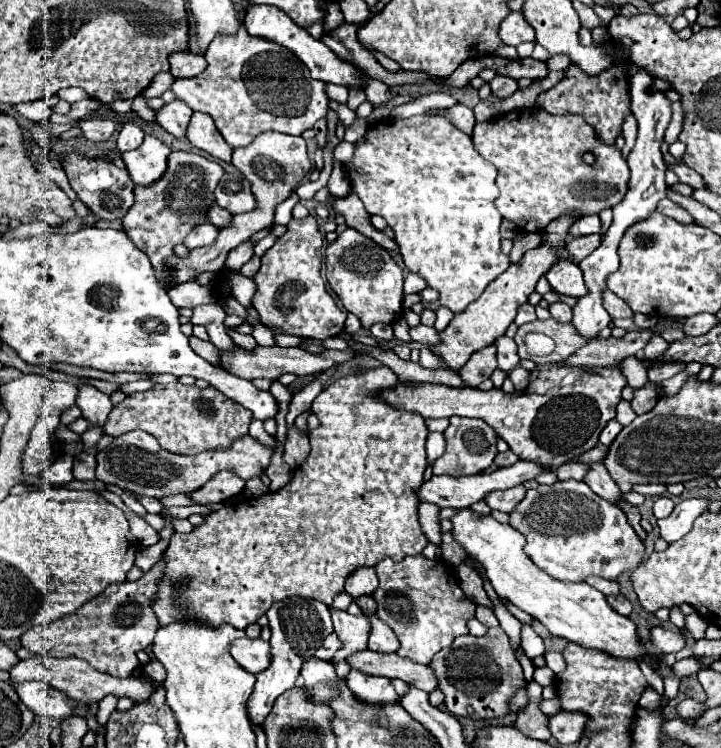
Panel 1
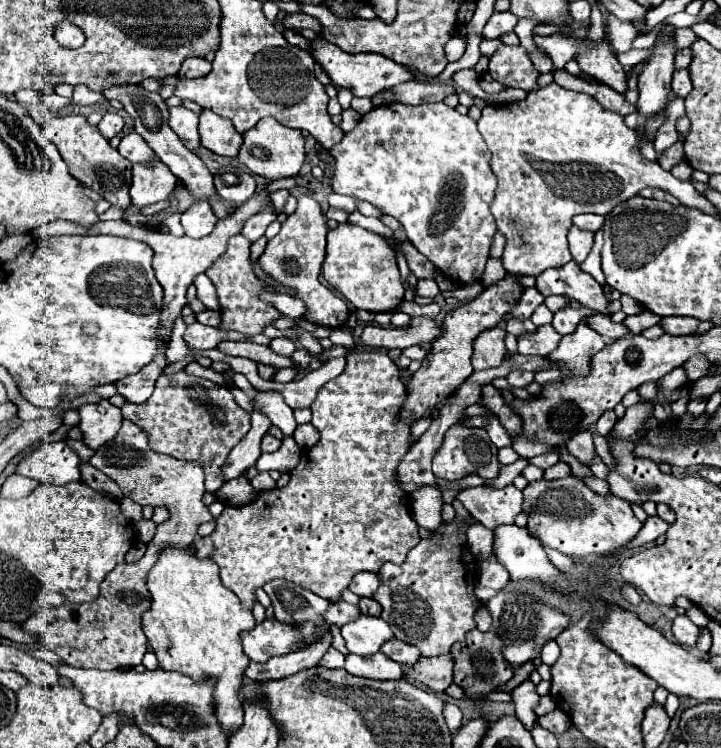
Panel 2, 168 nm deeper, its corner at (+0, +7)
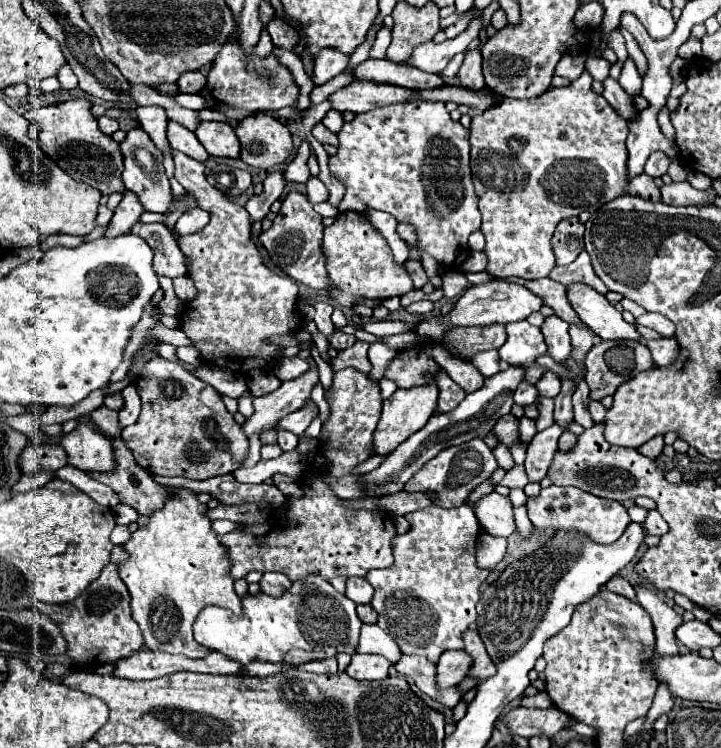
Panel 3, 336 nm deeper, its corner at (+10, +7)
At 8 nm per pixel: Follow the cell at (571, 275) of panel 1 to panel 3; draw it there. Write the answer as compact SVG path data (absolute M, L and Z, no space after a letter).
M584 282L566 286L568 302L592 332L602 340L640 340L636 328L622 320L622 314L594 288Z

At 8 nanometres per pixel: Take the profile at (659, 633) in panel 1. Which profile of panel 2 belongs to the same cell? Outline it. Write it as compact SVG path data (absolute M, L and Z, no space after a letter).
M676 616L672 632L680 644L696 644L700 636L700 626L696 626L688 616Z

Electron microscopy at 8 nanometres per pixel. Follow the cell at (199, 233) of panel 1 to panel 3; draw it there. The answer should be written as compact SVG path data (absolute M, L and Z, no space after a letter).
M190 208L178 218L174 228L176 228L176 232L180 236L188 236L188 234L200 232L206 224L208 224L208 214L204 210L200 210L200 208Z

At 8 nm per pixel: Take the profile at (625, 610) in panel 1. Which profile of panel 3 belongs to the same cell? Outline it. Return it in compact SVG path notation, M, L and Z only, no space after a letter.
M620 576L612 578L612 580L606 584L606 588L608 588L610 592L614 592L614 594L620 594L620 596L626 596L626 598L636 600L636 592L634 592L634 588L632 588L624 578L620 578Z

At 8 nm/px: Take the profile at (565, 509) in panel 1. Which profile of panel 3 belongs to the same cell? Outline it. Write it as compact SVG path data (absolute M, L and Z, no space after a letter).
M562 486L542 488L542 492L538 496L528 498L526 508L528 508L528 518L536 530L550 530L550 532L578 530L580 534L588 536L596 544L616 542L630 524L630 516L620 502L604 500L604 498L592 496L584 490L576 490L572 486L570 488L568 486L566 488L562 488Z

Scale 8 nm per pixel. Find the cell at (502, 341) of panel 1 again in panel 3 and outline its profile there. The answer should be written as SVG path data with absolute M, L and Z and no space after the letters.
M522 382L514 392L514 402L520 406L526 406L526 404L532 404L536 400L536 396L538 396L538 390L534 388L534 384Z

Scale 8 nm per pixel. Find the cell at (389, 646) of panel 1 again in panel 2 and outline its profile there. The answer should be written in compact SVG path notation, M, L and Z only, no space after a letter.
M394 640L394 642L390 642L390 646L382 646L382 652L384 652L388 658L392 658L394 662L404 664L404 666L414 666L414 664L420 660L420 656L422 656L420 650L408 646L408 644L402 642L402 640Z

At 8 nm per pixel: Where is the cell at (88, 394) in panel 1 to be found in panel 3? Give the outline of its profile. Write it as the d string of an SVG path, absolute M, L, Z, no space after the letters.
M80 416L78 428L66 434L60 444L68 454L68 464L80 470L108 472L112 466L116 466L110 440L98 430L90 416Z

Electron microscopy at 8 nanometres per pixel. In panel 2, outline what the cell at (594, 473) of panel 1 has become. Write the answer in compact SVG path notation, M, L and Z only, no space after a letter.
M590 430L576 432L576 434L566 442L566 448L568 448L568 452L574 454L582 464L592 462L594 454L596 454L594 444L592 444L592 432L590 432Z

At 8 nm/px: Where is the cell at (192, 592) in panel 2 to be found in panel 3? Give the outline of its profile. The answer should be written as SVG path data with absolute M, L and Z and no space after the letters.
M174 488L172 494L176 500L168 500L162 510L150 516L146 526L140 526L132 538L124 544L130 552L130 558L120 564L120 578L128 586L132 596L132 618L140 626L144 634L144 646L152 652L168 652L168 654L182 654L188 658L204 658L212 650L200 646L192 636L192 624L202 608L214 604L232 610L234 614L242 614L240 598L234 592L234 580L228 578L228 560L224 556L224 546L220 544L218 536L210 528L210 520L206 518L206 504L200 504L196 494L186 488Z

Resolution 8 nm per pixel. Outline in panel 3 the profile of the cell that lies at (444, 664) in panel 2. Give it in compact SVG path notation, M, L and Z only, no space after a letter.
M448 650L436 664L436 686L456 686L468 674L472 660L464 650Z

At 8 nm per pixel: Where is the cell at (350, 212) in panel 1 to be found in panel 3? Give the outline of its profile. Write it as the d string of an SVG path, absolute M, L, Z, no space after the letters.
M408 258L408 260L404 262L404 268L408 270L408 276L412 278L414 288L422 288L422 286L428 282L428 278L426 278L426 274L424 274L424 268L422 268L422 262L420 262L420 260Z

